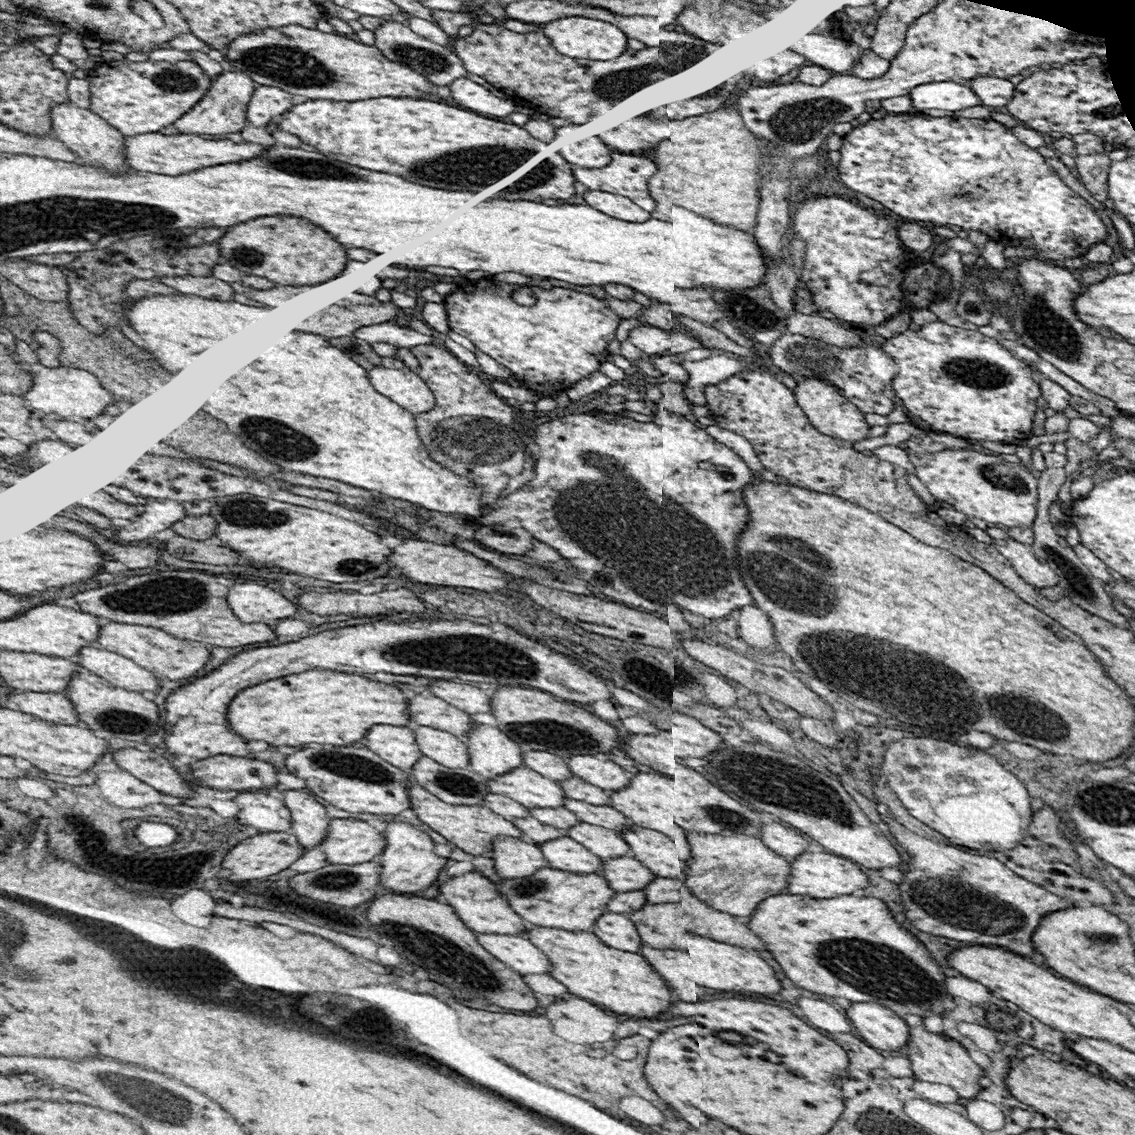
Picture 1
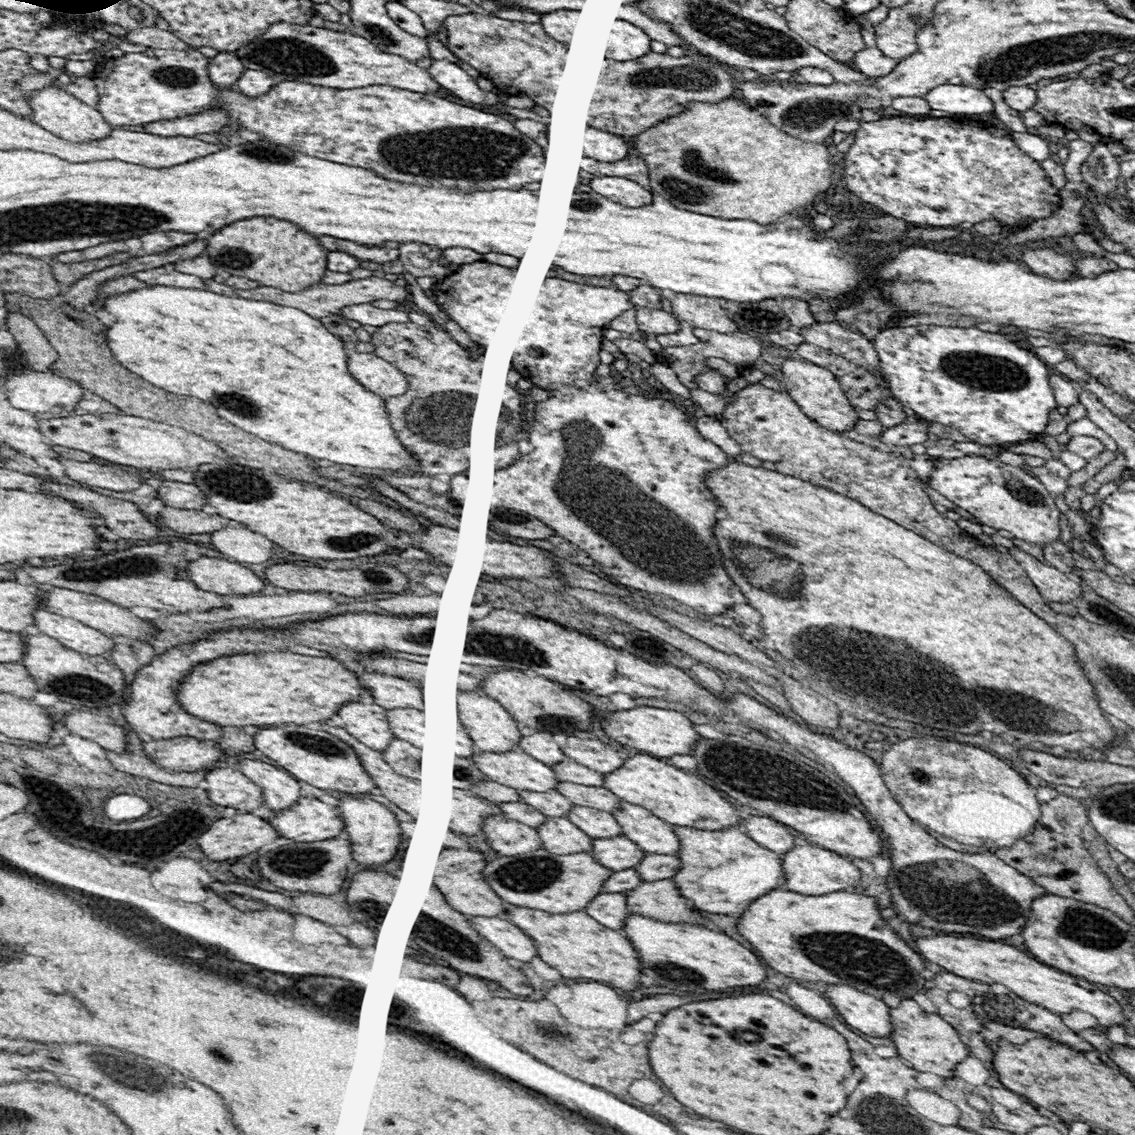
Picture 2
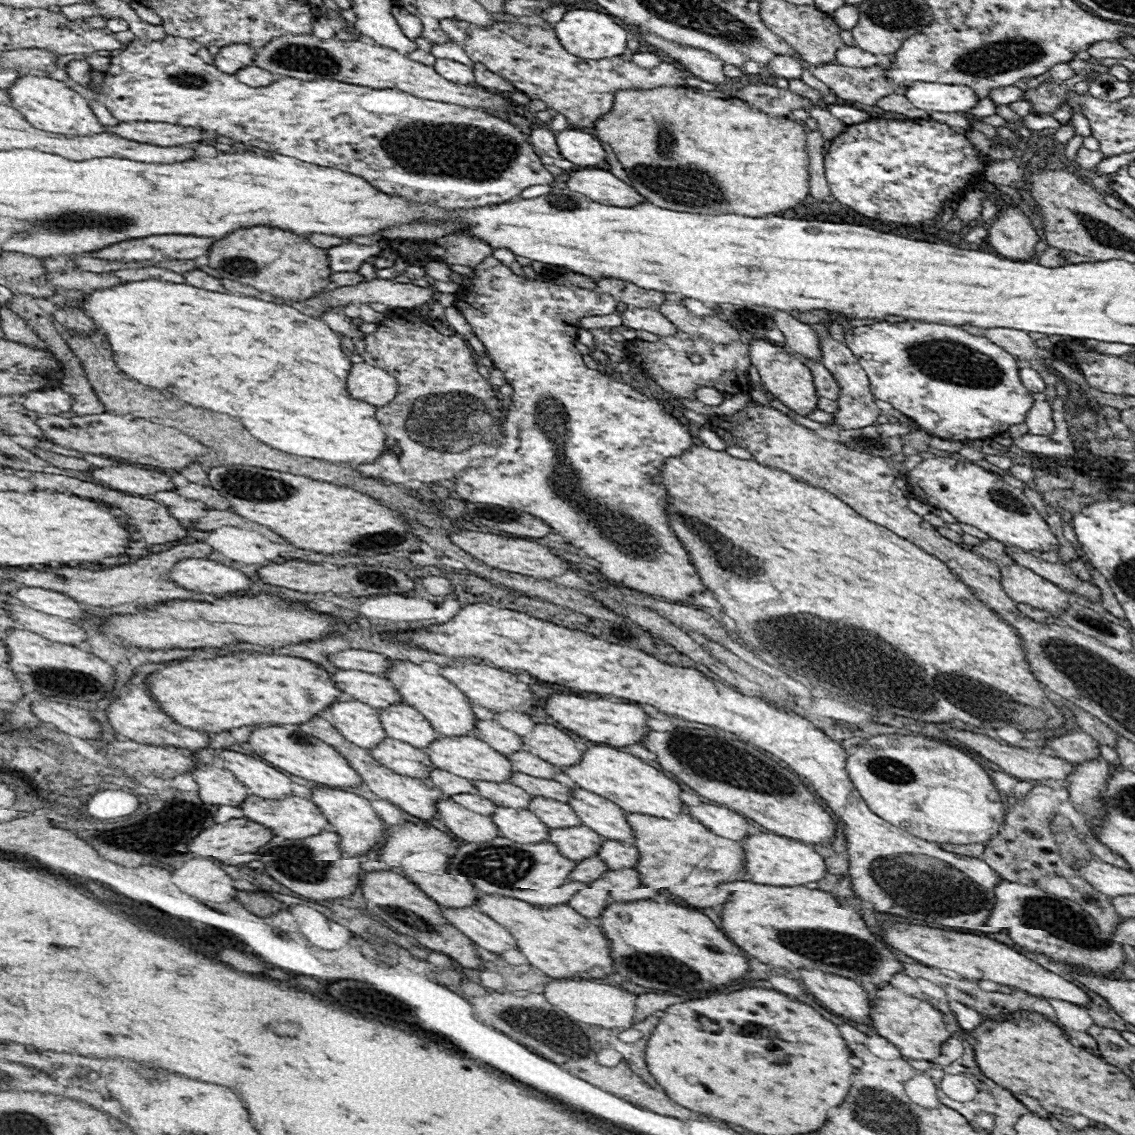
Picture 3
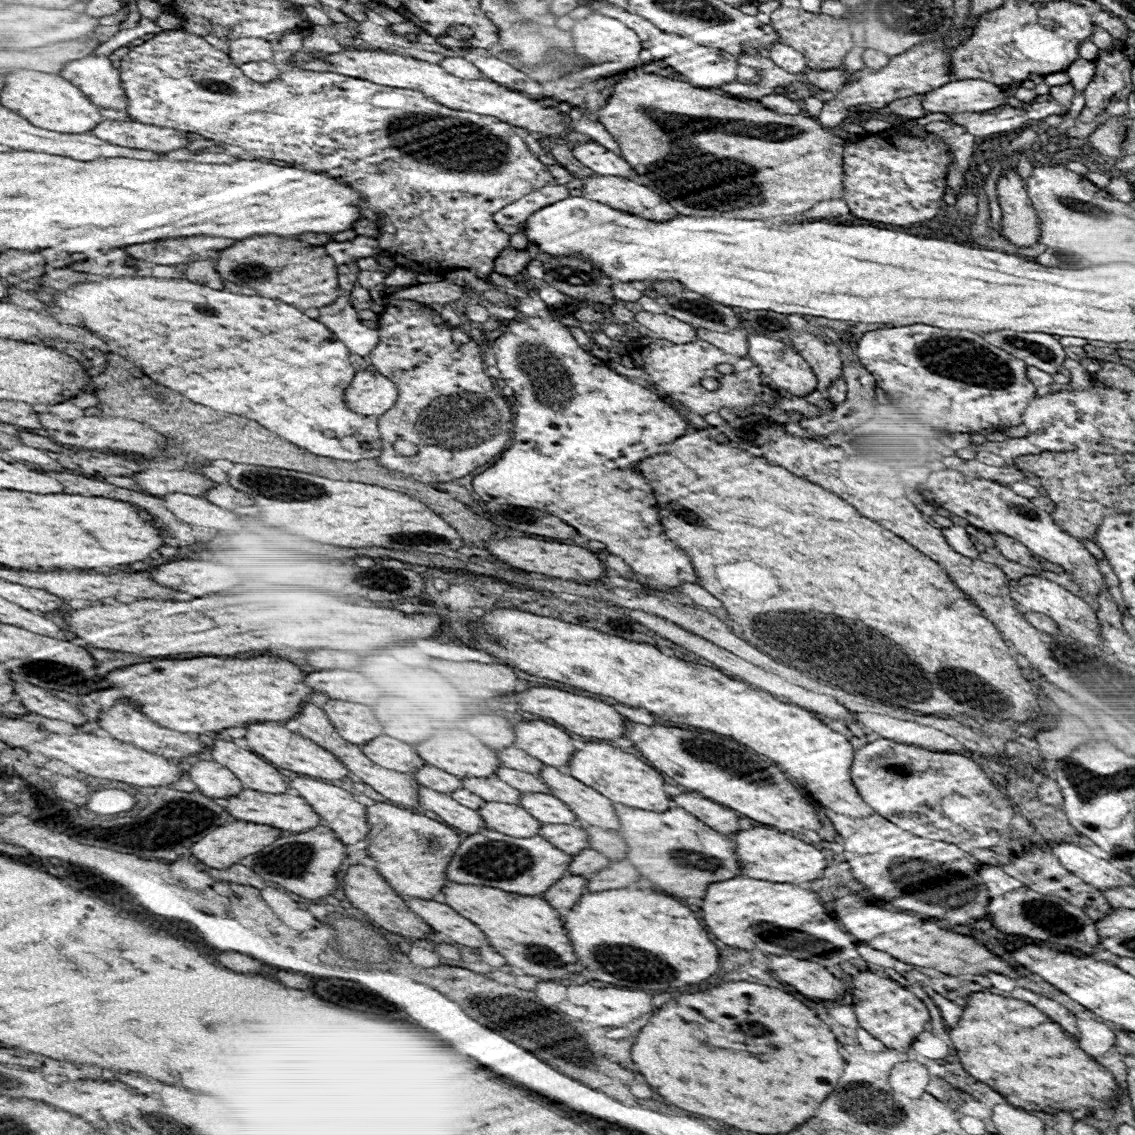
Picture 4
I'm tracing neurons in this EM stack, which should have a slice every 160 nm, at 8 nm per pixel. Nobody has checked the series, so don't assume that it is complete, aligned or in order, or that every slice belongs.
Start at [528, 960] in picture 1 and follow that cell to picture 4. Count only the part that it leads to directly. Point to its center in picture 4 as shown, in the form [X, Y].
[443, 919]

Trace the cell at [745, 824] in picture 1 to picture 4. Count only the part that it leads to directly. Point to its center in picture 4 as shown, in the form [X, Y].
[629, 782]

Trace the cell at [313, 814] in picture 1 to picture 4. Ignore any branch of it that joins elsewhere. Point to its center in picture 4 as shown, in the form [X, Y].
[255, 774]

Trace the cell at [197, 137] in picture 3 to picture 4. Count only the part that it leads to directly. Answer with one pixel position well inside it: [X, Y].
[127, 134]

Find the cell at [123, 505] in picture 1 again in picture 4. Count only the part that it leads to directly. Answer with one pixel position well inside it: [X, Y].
[157, 482]

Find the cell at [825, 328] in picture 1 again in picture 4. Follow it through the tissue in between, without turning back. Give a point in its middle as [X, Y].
[861, 402]

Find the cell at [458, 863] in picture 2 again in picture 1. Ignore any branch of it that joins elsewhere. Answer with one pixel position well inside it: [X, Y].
[476, 898]

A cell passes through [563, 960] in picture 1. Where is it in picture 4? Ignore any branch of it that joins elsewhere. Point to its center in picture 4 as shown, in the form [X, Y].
[531, 935]

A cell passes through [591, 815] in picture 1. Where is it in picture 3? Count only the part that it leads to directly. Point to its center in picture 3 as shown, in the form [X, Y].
[539, 788]

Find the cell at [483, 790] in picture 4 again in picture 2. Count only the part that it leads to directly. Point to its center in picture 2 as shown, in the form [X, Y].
[552, 804]

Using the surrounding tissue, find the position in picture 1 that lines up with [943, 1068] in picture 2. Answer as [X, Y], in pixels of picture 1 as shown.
[944, 1076]

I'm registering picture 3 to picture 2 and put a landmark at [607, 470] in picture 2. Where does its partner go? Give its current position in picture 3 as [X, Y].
[590, 468]

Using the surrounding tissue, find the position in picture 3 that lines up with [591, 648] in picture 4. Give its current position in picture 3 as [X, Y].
[581, 647]

